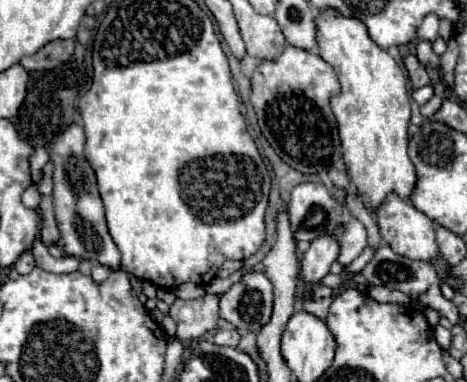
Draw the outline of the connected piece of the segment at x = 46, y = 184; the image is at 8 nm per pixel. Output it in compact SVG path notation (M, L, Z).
M50 163L44 167L44 179L40 181L38 191L40 191L40 195L50 195L52 193L52 165Z

